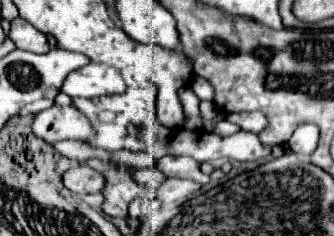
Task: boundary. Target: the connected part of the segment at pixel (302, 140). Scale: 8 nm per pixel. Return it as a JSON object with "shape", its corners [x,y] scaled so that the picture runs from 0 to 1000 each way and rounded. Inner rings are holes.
{"shape":[[[898,530],[862,597],[862,623],[904,657],[934,657],[952,606],[952,538],[946,530]]]}

